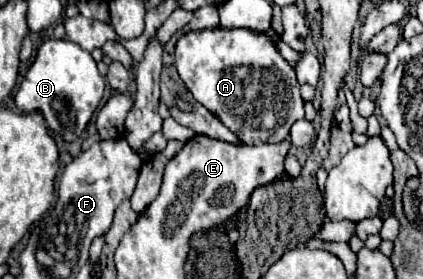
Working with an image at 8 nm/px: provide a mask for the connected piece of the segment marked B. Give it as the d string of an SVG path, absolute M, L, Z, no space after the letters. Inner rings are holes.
M48 39L40 45L36 61L28 69L16 91L16 107L24 113L40 109L48 121L48 127L66 141L78 139L78 135L88 125L94 115L102 95L106 81L98 73L96 61L88 51L68 39Z

